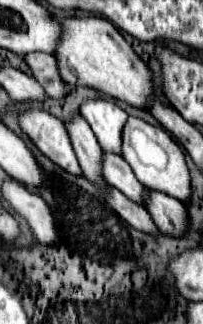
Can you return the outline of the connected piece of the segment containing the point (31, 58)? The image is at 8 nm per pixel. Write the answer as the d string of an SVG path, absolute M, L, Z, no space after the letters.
M30 52L28 56L22 56L22 58L30 66L32 76L44 88L44 92L50 98L62 98L64 84L62 84L62 78L58 74L54 56L52 54L44 54L44 52Z

